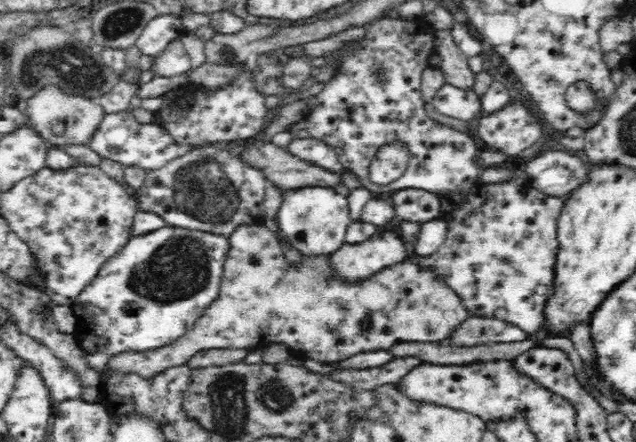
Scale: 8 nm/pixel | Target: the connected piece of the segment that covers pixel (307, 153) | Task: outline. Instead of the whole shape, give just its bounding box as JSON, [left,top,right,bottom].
[286,137,346,171]

